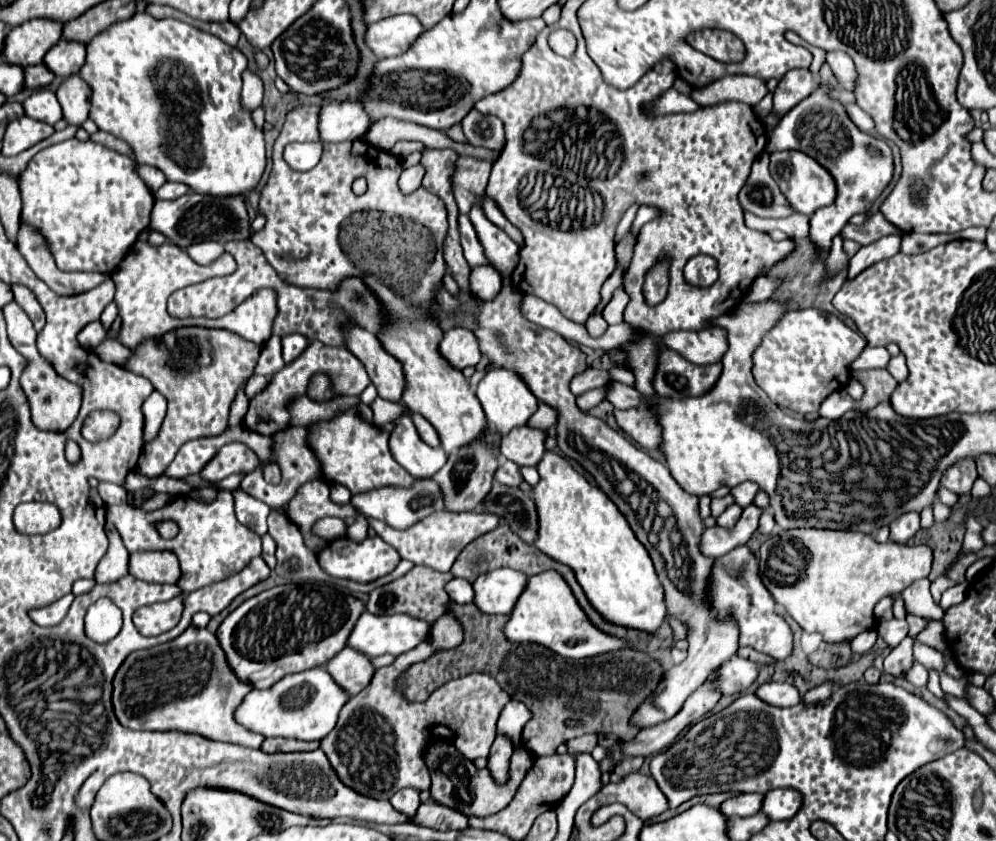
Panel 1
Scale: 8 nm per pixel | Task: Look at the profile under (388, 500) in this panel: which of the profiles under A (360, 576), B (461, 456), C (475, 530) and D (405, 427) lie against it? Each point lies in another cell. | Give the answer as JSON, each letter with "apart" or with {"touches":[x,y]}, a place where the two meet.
{"A":{"touches":[354,541]},"B":{"touches":[439,491]},"C":{"touches":[401,528]},"D":{"touches":[424,479]}}

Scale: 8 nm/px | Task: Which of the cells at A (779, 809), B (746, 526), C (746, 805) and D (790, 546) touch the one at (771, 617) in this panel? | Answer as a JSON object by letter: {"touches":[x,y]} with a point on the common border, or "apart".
{"A":"apart","B":{"touches":[730,550]},"C":"apart","D":{"touches":[762,581]}}

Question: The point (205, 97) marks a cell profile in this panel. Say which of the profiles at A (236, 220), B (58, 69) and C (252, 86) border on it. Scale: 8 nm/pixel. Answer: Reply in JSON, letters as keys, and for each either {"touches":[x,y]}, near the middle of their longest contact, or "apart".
{"A":{"touches":[215,196]},"B":{"touches":[84,59]},"C":{"touches":[240,93]}}

